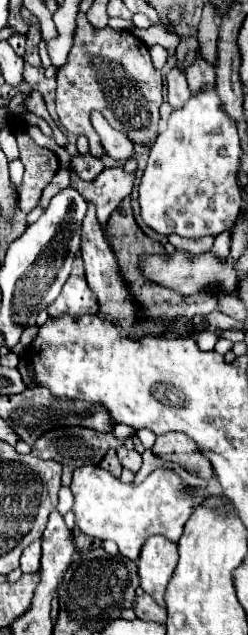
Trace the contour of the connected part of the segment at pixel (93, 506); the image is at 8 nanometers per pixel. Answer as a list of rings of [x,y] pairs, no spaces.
[[[84,465],[74,469],[70,491],[74,495],[72,513],[76,527],[90,537],[102,541],[114,541],[120,553],[128,559],[138,559],[140,549],[148,535],[162,535],[170,541],[178,541],[188,517],[192,515],[194,501],[188,495],[180,495],[182,479],[172,469],[152,471],[140,485],[120,483],[106,469],[96,465]]]

